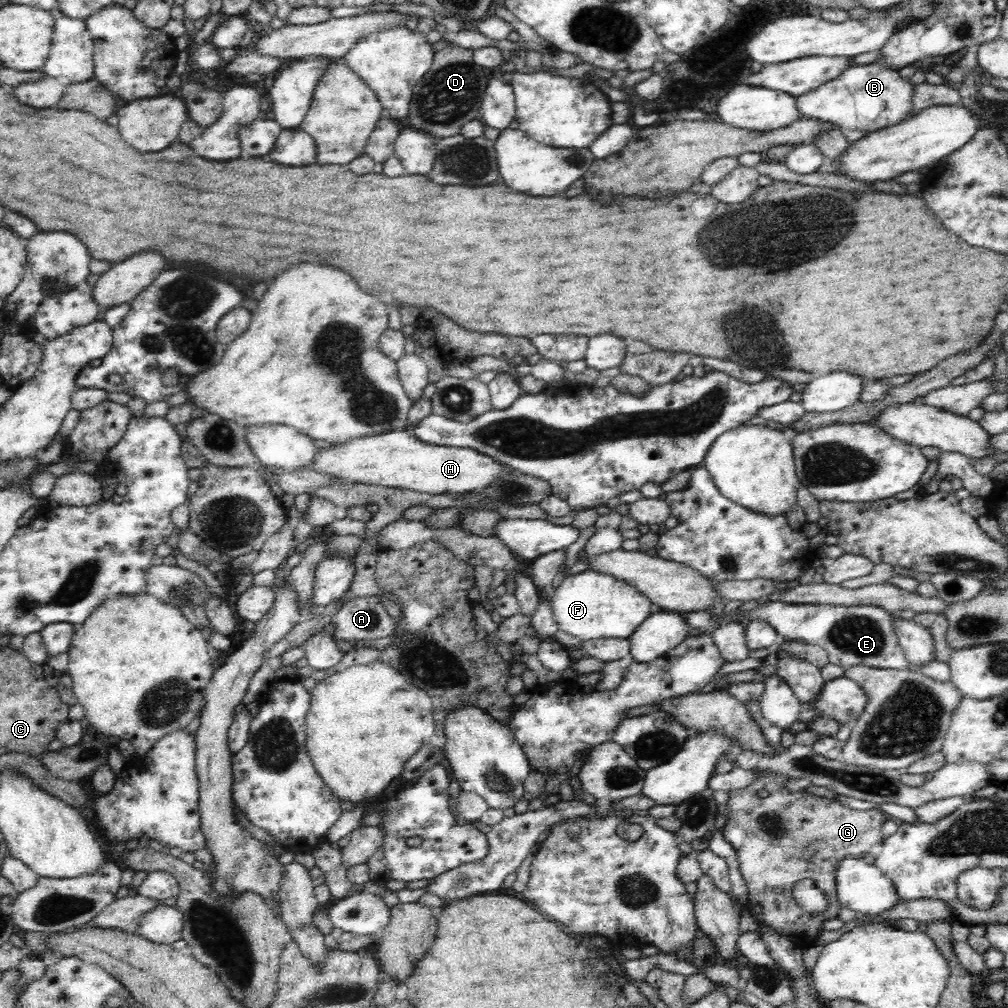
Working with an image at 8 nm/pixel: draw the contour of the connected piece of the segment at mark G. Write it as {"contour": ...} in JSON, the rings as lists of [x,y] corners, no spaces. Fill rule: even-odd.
{"contour":[[[762,765],[752,769],[756,780],[748,788],[742,791],[728,792],[730,801],[724,808],[727,817],[726,824],[721,832],[736,851],[739,861],[739,870],[746,881],[748,888],[747,906],[752,916],[759,924],[774,929],[776,933],[784,936],[784,939],[794,940],[797,945],[806,947],[813,944],[816,936],[822,932],[824,922],[838,918],[838,912],[843,907],[837,898],[836,892],[836,868],[846,858],[864,858],[864,852],[868,852],[874,844],[882,842],[883,834],[881,826],[888,819],[888,814],[879,808],[872,810],[852,810],[830,798],[821,798],[806,792],[805,789],[796,793],[786,791],[785,782],[790,780],[787,776],[769,774],[762,769]],[[759,791],[770,792],[767,799],[758,797]],[[810,879],[814,881],[816,888],[820,889],[828,898],[828,910],[810,914],[806,912],[794,898],[793,886],[799,880]]]}

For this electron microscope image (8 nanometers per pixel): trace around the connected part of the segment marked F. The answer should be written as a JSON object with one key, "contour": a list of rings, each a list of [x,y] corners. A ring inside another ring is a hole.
{"contour":[[[585,570],[568,575],[555,588],[551,599],[552,612],[562,632],[579,640],[596,638],[629,638],[650,615],[652,601],[625,581],[618,581],[606,574]]]}

